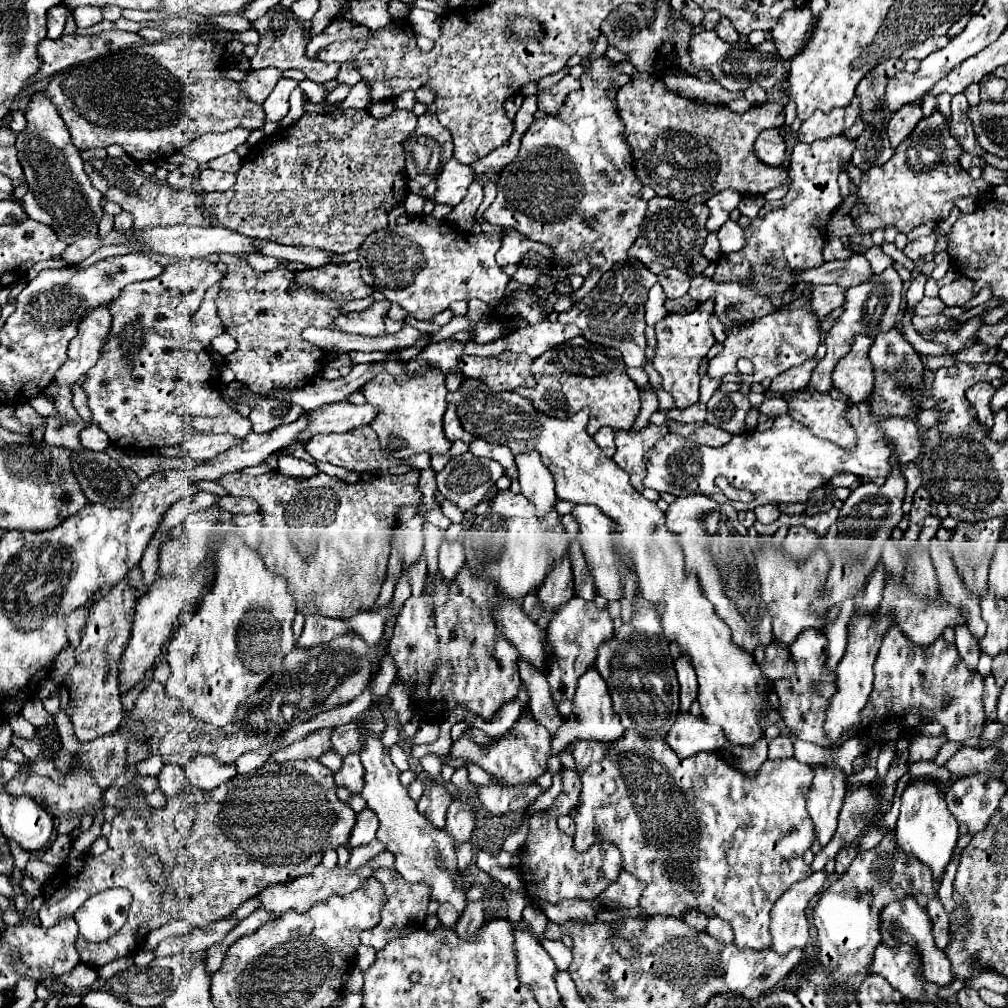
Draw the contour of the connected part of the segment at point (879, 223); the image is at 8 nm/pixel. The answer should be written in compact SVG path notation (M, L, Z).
M934 110L930 118L920 120L916 130L896 148L894 156L884 166L864 172L856 196L866 210L854 218L854 226L860 234L870 234L886 226L896 226L906 234L930 220L946 220L954 208L954 198L978 198L988 188L984 180L974 180L960 168L960 154L962 146L950 136L944 116Z

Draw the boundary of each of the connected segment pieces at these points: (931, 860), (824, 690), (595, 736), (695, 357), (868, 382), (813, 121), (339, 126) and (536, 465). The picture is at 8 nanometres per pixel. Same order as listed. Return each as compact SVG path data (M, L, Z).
M918 778L910 782L902 792L900 818L896 824L896 840L904 852L914 854L922 864L930 866L936 880L942 876L958 840L958 822L948 812L944 794L940 792L940 788L932 778Z
M806 630L790 646L790 658L796 662L794 676L774 682L774 692L780 696L778 712L796 738L814 742L818 746L828 746L828 738L822 726L824 726L828 702L836 692L836 678L826 670L826 638L820 634L820 630Z
M590 668L578 682L574 700L572 700L572 714L566 718L564 726L556 730L552 740L552 756L558 756L572 740L600 740L600 742L614 742L622 736L624 728L620 724L618 714L612 710L612 700L608 694L608 686L598 674L596 668Z
M714 298L700 302L698 308L690 314L668 314L656 324L656 352L654 352L654 368L662 376L662 388L674 398L676 408L688 408L698 400L700 390L700 374L698 364L702 356L714 346L714 334L710 330L708 318L714 314Z
M856 336L850 352L836 364L832 372L832 384L840 392L848 394L850 402L862 402L872 394L874 388L874 370L868 358L872 346L870 336Z
M854 98L852 104L848 104L846 108L834 108L828 114L812 114L812 118L808 118L798 130L798 140L804 144L812 144L814 140L840 136L846 128L850 128L856 122L856 118L860 118L860 108L858 100Z
M338 110L320 116L304 114L298 122L280 128L252 146L242 158L238 182L226 192L202 194L202 206L220 226L236 230L250 238L264 238L284 246L312 246L332 254L356 250L364 238L388 226L388 210L404 196L404 148L402 142L416 126L410 110L394 110L386 120L376 120L368 110Z
M528 452L528 454L518 454L516 456L518 464L518 482L522 488L522 494L532 500L536 506L538 518L544 518L548 510L554 510L558 498L554 492L554 478L548 470L544 470L544 464L540 462L540 454Z

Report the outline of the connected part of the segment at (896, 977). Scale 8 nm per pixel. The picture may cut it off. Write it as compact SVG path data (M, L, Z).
M880 944L874 952L874 962L870 966L870 970L874 974L884 976L890 986L894 986L896 990L900 990L900 994L906 1000L916 1000L920 996L924 996L924 976L918 978L916 976L916 968L922 966L922 960L916 956L916 948L902 944L896 948L888 948L884 944Z

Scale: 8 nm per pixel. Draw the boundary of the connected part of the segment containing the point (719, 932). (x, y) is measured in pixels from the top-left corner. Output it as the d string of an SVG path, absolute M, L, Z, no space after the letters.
M710 918L708 920L708 926L706 926L706 932L716 938L716 940L722 940L726 944L730 944L734 940L734 934L732 934L732 928L728 926L728 922L722 922L722 918Z

